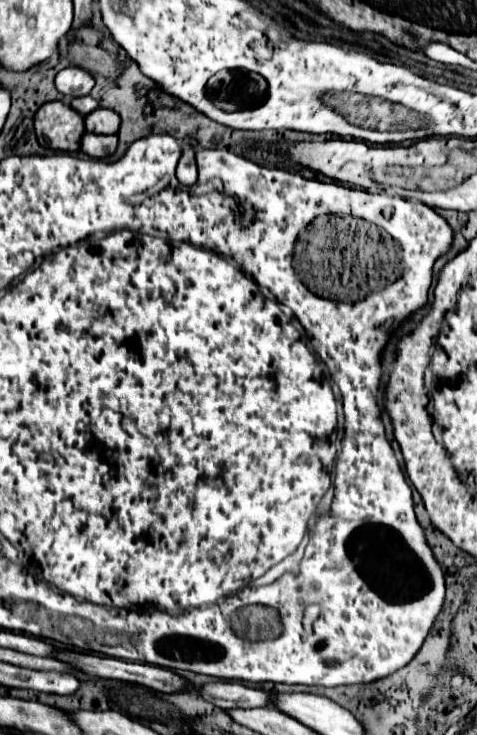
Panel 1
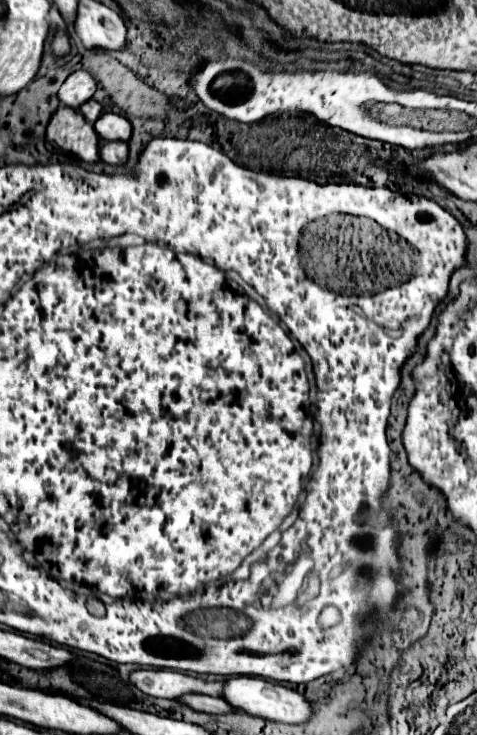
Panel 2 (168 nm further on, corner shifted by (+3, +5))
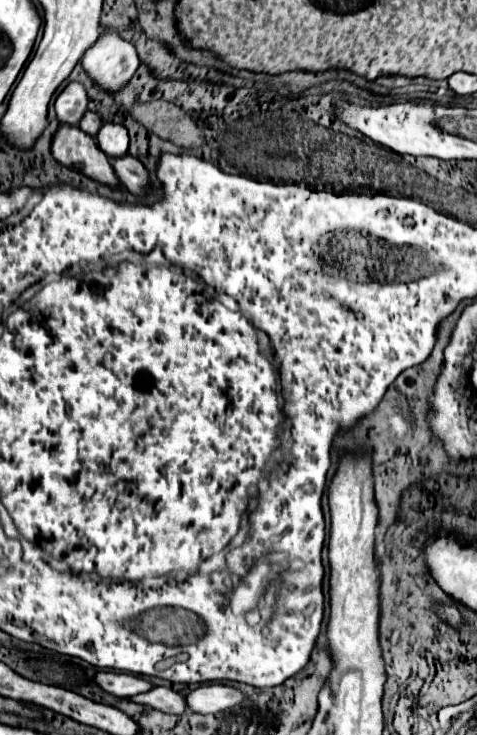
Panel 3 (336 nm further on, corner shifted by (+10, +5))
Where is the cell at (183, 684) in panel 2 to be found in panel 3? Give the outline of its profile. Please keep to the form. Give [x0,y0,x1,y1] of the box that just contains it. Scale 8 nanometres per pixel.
[97,671,155,697]

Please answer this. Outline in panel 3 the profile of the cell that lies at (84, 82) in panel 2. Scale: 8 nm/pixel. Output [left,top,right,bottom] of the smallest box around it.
[55,81,87,125]

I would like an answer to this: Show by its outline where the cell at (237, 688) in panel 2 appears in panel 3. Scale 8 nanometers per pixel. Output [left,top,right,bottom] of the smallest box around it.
[187,683,249,715]

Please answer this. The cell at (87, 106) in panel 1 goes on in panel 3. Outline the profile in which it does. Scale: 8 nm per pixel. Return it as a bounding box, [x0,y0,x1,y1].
[79,111,101,137]

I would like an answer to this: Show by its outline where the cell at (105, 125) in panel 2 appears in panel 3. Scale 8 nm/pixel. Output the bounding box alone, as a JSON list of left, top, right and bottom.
[95,123,129,157]

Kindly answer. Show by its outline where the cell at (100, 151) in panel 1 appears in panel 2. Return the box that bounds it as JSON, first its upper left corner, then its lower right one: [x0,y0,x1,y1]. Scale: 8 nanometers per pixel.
[100,141,128,165]

